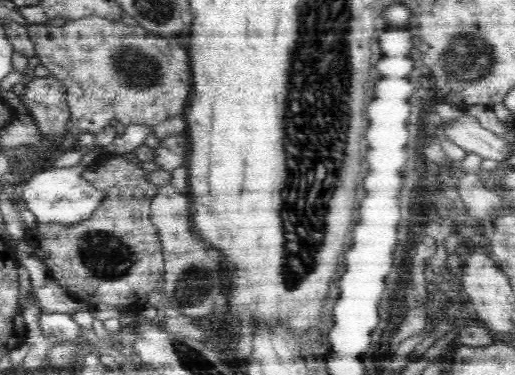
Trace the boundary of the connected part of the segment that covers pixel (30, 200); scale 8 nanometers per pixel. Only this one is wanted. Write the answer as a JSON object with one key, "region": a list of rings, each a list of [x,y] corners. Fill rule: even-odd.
{"region":[[[90,148],[75,167],[58,169],[45,165],[36,174],[21,182],[22,199],[25,201],[26,209],[35,215],[37,222],[72,224],[89,219],[93,215],[97,205],[101,205],[103,201],[104,191],[95,189],[88,181],[85,181],[82,173],[97,162],[103,153],[102,148]]]}

